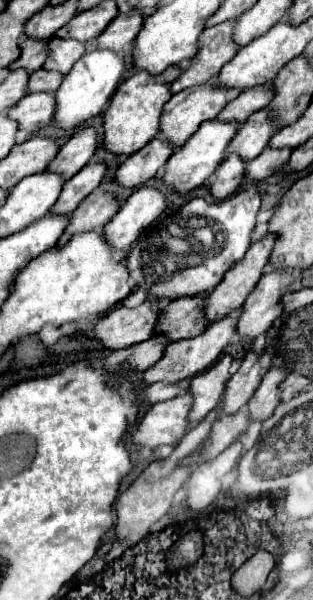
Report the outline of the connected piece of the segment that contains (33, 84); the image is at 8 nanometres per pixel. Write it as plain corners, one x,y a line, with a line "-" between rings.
38,69
32,73
32,77
28,79
28,93
36,93
36,91
48,91
54,93
60,83
62,83
64,75
56,73
56,71
46,71
46,69

